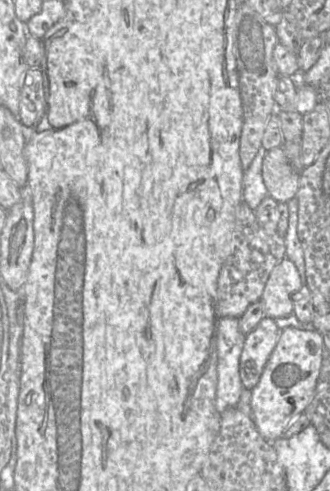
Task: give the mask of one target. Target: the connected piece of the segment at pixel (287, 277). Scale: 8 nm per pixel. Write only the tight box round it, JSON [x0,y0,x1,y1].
[259,257,302,319]

